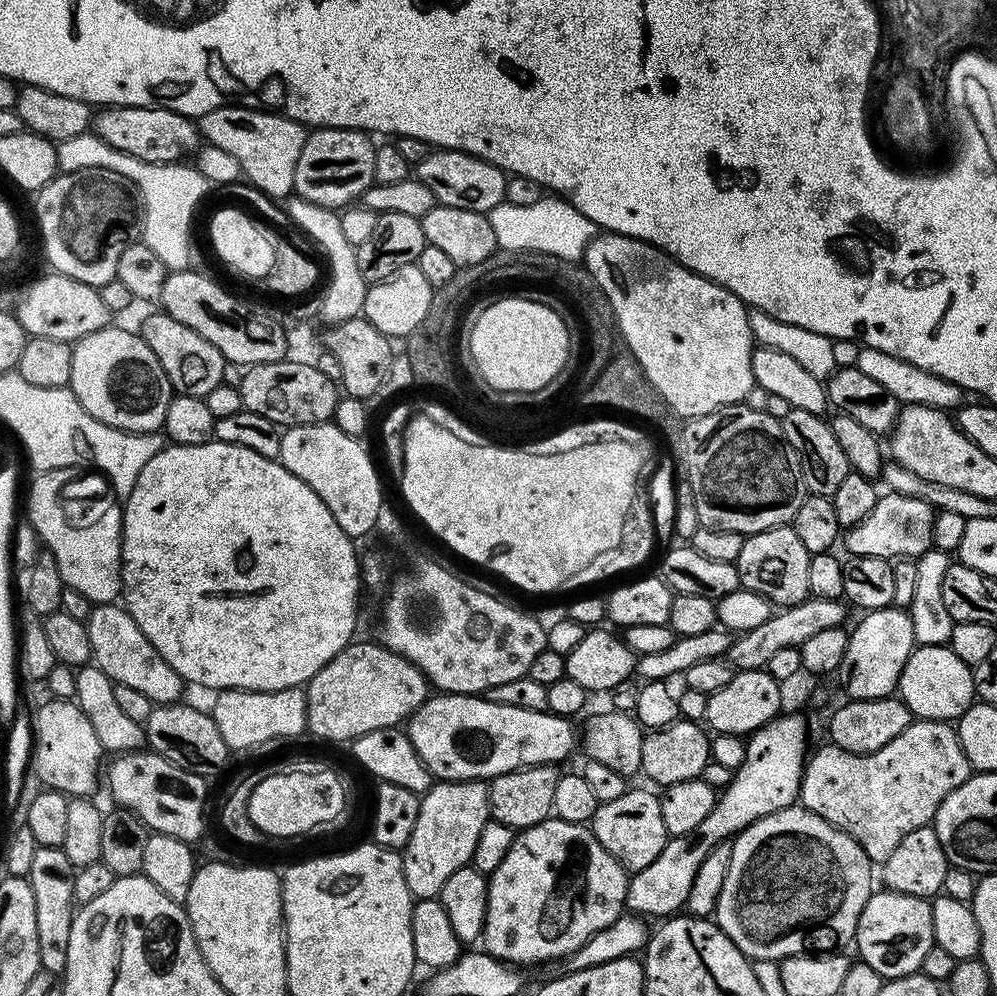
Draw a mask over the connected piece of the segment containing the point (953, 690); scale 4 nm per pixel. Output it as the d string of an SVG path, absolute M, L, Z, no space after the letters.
M919 645L912 649L910 658L900 675L900 686L898 689L899 699L903 700L904 705L912 711L913 717L922 720L942 720L945 722L959 721L969 706L974 703L976 687L972 685L973 669L954 650L945 645Z

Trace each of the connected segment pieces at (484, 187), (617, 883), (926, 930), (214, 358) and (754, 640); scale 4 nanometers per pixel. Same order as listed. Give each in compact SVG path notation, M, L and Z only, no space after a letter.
M432 150L422 162L414 165L415 179L421 180L434 194L437 204L446 206L458 206L458 210L474 210L475 212L490 213L494 206L505 203L504 191L508 185L506 174L497 164L486 162L477 156L471 156L469 152L454 152L451 150Z
M549 818L517 831L512 837L510 850L506 850L506 858L502 858L502 862L498 862L496 869L488 876L483 951L513 966L543 966L574 954L582 942L598 934L598 930L610 926L610 922L625 911L629 879L629 873L608 853L606 846L598 842L588 824Z
M887 890L873 891L860 915L854 941L854 948L860 951L859 959L863 963L874 966L874 970L878 970L878 974L882 974L886 978L905 976L911 972L920 971L922 958L926 958L926 954L933 946L932 905L925 897Z
M155 310L138 327L138 334L154 350L154 358L166 370L166 378L172 384L173 393L181 396L199 396L203 398L214 390L214 386L223 384L222 368L225 362L224 355L218 346L206 342L202 334L190 330L190 326L182 326L178 318L170 318L170 314L163 310Z
M812 596L789 608L780 608L773 611L762 626L757 626L749 632L739 633L728 648L726 659L736 672L767 669L772 655L785 646L800 649L806 638L819 634L821 630L841 627L848 616L847 610L849 611L843 599L831 600L817 596Z

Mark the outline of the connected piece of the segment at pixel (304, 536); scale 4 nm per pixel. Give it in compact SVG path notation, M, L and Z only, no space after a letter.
M215 438L209 440L207 444L199 444L198 446L182 446L181 444L165 446L161 452L154 454L154 458L150 458L150 462L143 468L142 474L138 474L138 482L134 482L134 490L130 490L130 494L123 501L122 511L124 533L120 539L120 575L122 577L123 603L134 618L134 622L138 622L142 634L146 634L146 638L150 638L150 642L156 647L158 654L162 654L162 658L166 658L166 662L170 662L170 666L174 666L176 673L189 685L201 684L204 688L212 688L211 690L241 688L251 692L277 692L287 688L299 688L307 685L308 681L314 678L314 674L318 674L318 670L322 670L322 666L326 666L326 662L330 662L341 650L353 643L355 636L352 635L356 632L356 607L360 604L360 592L362 593L362 560L358 552L356 556L356 548L352 545L355 544L353 537L346 535L342 526L338 526L338 522L334 522L334 514L330 514L330 510L326 510L326 502L322 502L322 498L318 498L318 494L314 494L314 490L310 490L310 486L306 486L306 482L302 482L302 478L290 474L290 470L286 470L279 459L262 458L262 454L254 454L254 450L246 450L246 446L234 446Z

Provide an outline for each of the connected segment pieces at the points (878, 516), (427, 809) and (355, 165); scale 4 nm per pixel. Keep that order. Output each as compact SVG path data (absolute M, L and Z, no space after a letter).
M888 492L881 495L880 501L858 522L858 526L847 529L842 536L842 548L848 556L873 556L889 562L901 558L919 558L932 548L932 531L936 512L931 504L922 498L910 498L906 494Z
M454 780L436 782L420 796L418 822L410 842L402 850L404 873L413 897L431 900L439 897L446 878L454 870L465 867L478 846L478 834L490 819L488 811L488 784L483 780Z
M318 128L308 132L306 142L302 146L302 154L298 157L298 166L294 166L294 192L299 199L306 202L314 202L318 206L326 206L333 210L343 210L353 202L359 201L363 197L365 190L372 187L374 183L374 154L376 153L376 144L369 133L358 128Z

